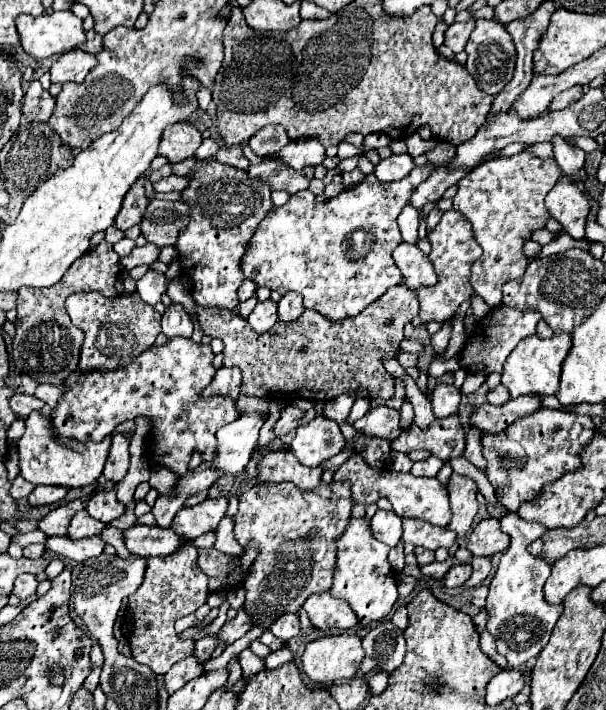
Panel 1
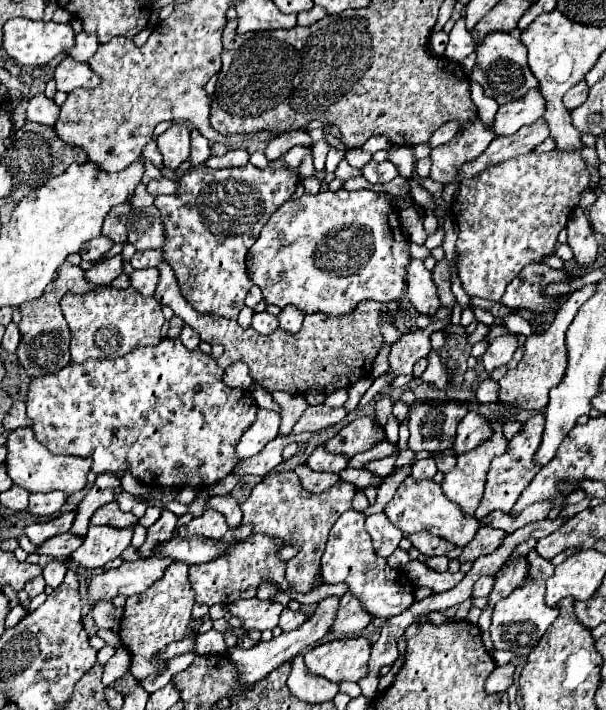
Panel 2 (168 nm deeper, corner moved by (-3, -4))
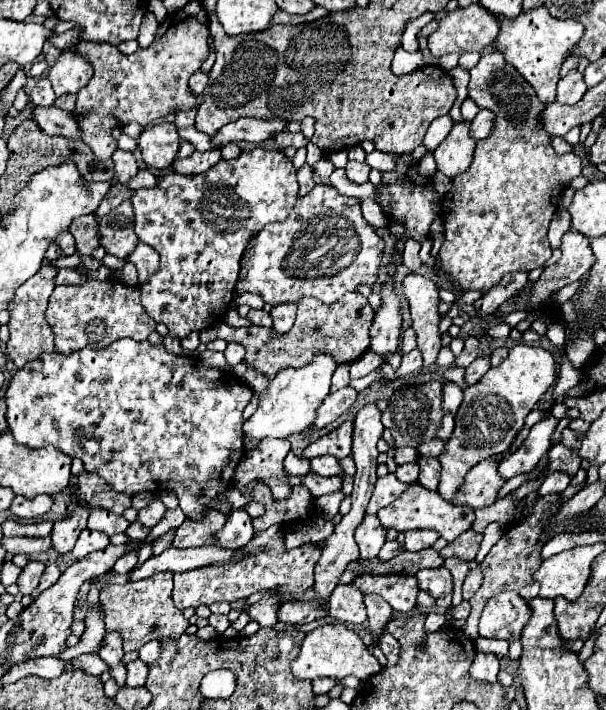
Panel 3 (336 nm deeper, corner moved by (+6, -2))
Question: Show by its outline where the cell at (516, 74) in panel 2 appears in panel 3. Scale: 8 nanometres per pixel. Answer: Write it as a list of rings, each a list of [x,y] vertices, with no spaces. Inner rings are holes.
[[[492,48],[486,50],[470,74],[472,78],[468,84],[468,96],[480,108],[494,112],[496,118],[494,130],[488,138],[476,142],[472,164],[464,174],[458,174],[452,180],[452,188],[442,202],[444,242],[440,248],[440,266],[458,278],[464,290],[490,290],[504,274],[518,270],[530,272],[540,268],[552,256],[546,232],[556,212],[554,202],[560,200],[560,194],[570,184],[570,180],[580,176],[582,162],[574,152],[560,156],[552,150],[552,138],[542,130],[540,122],[546,104],[538,100],[534,88],[518,74],[518,70],[514,70],[514,66],[506,66],[500,52]]]

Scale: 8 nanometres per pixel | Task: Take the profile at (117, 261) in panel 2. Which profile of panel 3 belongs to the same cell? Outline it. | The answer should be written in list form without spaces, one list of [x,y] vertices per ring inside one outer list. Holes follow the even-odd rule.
[[[62,268],[62,270],[58,270],[58,274],[54,278],[56,284],[80,284],[84,280],[88,280],[88,278],[78,274],[74,268]]]

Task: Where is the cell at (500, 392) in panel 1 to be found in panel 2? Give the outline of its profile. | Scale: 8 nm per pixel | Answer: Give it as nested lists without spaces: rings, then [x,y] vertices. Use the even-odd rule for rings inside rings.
[[[493,378],[483,380],[477,388],[477,402],[481,402],[481,404],[497,402],[497,398],[499,398],[499,384]]]

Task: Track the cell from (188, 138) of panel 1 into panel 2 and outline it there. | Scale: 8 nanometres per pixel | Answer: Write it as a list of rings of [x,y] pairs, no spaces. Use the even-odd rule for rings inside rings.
[[[173,124],[161,136],[157,136],[157,148],[163,154],[163,164],[167,168],[179,168],[185,160],[189,160],[191,148],[191,130],[185,124]]]

